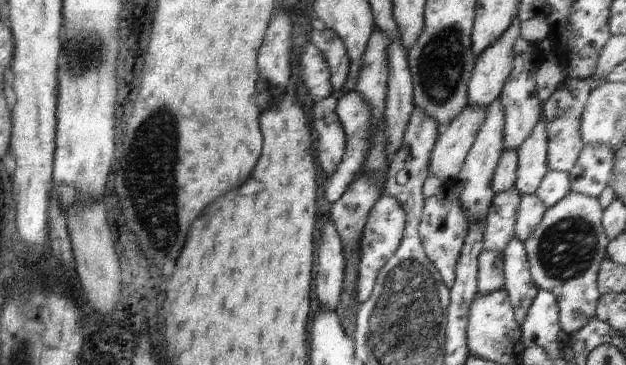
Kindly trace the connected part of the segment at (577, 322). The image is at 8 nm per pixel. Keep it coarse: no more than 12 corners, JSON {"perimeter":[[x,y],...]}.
{"perimeter":[[571,191],[524,242],[570,337],[596,317],[609,240]]}

